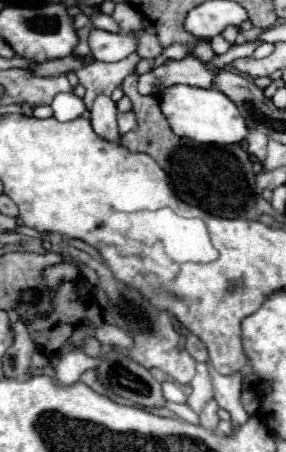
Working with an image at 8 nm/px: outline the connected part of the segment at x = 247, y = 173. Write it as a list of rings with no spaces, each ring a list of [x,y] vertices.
[[[132,75],[126,77],[122,89],[134,105],[138,127],[122,135],[120,143],[134,153],[148,153],[150,157],[154,157],[156,163],[168,173],[170,185],[178,199],[218,217],[244,217],[244,207],[254,197],[254,173],[248,153],[240,145],[218,147],[202,145],[186,137],[176,137],[166,117],[160,113],[158,99],[154,95],[144,97],[136,89],[132,89]]]

